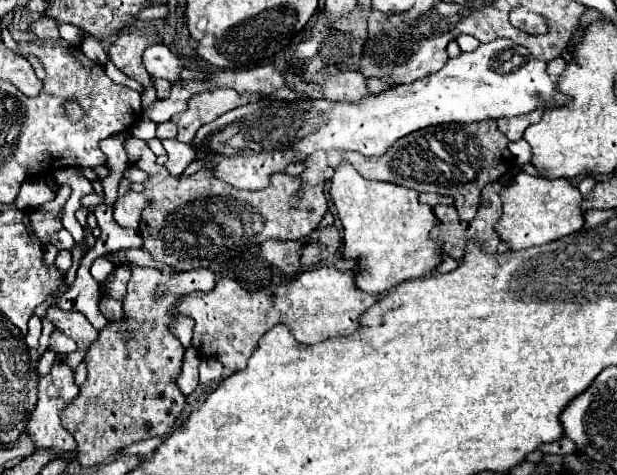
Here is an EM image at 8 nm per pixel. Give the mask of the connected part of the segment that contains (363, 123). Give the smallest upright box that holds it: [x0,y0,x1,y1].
[192,38,570,190]

